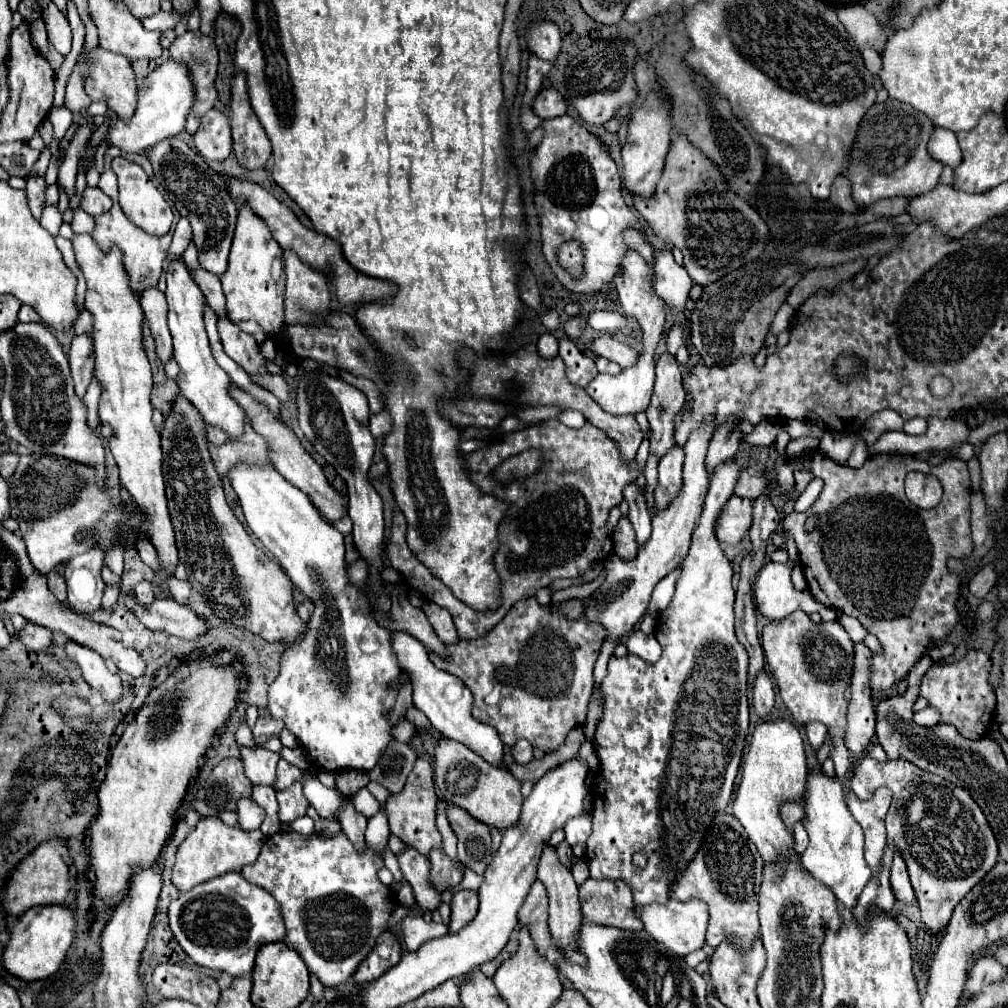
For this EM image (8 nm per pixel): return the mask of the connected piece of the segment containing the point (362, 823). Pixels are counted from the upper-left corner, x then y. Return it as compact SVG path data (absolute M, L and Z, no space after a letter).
M341 797L341 799L343 801L341 801L341 809L337 811L337 819L343 827L343 833L357 849L357 853L363 853L367 849L365 839L363 839L363 833L367 827L367 817L363 813L357 813L357 809L353 807L353 803L347 797Z

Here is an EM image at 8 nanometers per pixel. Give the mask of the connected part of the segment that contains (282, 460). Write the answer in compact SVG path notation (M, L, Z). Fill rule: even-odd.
M235 383L231 385L231 391L229 395L245 409L247 417L249 417L249 423L251 427L267 441L267 447L271 451L271 465L289 481L293 483L297 489L301 489L303 493L307 493L313 501L313 505L325 513L325 517L329 521L337 521L345 515L345 509L347 509L347 503L343 503L343 499L339 499L339 495L335 495L335 491L331 491L331 485L327 483L325 475L323 475L323 469L311 459L311 455L303 449L301 441L297 439L297 435L283 423L283 419L279 415L273 415L261 401L257 401L253 395L249 395L245 389L237 387Z

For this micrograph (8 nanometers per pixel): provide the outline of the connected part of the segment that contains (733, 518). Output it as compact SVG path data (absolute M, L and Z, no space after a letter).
M731 495L715 523L719 543L739 543L751 527L751 499Z

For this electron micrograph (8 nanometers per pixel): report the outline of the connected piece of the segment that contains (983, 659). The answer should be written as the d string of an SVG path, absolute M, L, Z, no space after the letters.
M969 651L955 663L929 667L921 679L919 695L941 713L941 723L953 725L967 739L981 739L995 715L995 689L989 685L989 673L991 659L983 651Z

